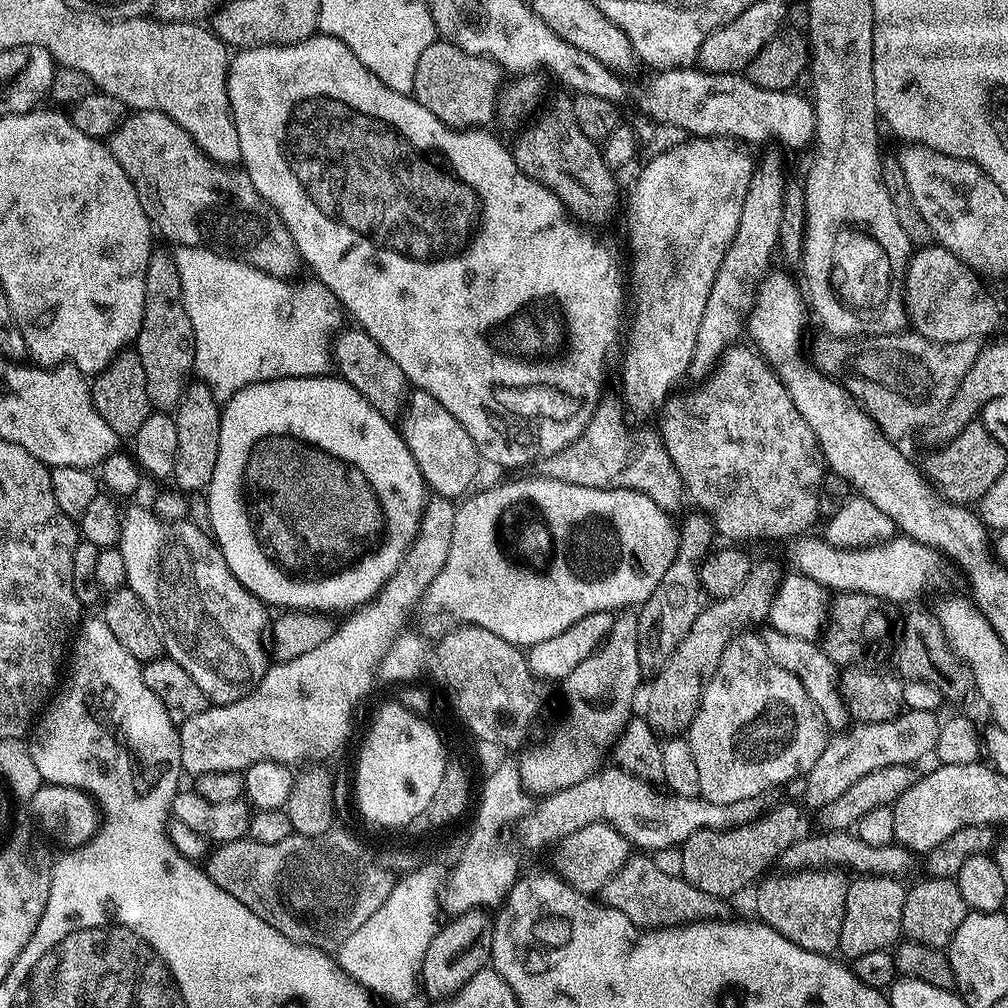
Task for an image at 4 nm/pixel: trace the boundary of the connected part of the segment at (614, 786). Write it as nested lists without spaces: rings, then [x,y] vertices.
[[[615,766],[597,770],[569,788],[557,788],[544,801],[537,803],[522,822],[524,844],[542,848],[572,832],[597,822],[612,824],[627,838],[629,845],[644,852],[680,846],[698,830],[736,828],[755,819],[756,800],[743,799],[732,803],[712,803],[704,797],[682,798],[661,792],[649,782],[638,779]]]

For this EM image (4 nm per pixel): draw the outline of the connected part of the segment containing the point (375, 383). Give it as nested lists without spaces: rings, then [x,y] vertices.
[[[352,326],[349,332],[344,331],[337,331],[330,344],[330,360],[340,379],[354,386],[354,390],[358,390],[358,394],[362,394],[362,398],[366,398],[366,402],[378,410],[378,414],[389,418],[399,417],[410,388],[406,374],[402,374],[394,358],[390,358],[390,354],[386,354],[386,350],[382,350],[382,346],[370,338],[370,334],[356,326]]]

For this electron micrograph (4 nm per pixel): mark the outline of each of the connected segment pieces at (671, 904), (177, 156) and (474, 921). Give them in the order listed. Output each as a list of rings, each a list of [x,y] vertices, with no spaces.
[[[648,854],[629,855],[622,870],[618,870],[618,874],[614,874],[610,882],[606,882],[602,900],[609,908],[626,914],[630,922],[645,930],[679,928],[686,924],[699,924],[701,920],[718,920],[729,915],[727,899],[703,893],[685,880],[683,875],[665,874],[658,870]]]
[[[133,111],[125,119],[124,123],[120,125],[120,129],[107,137],[106,143],[110,151],[114,154],[118,166],[122,166],[122,170],[126,170],[126,174],[138,194],[138,202],[142,202],[142,210],[146,210],[148,219],[158,229],[159,235],[161,232],[166,239],[173,240],[173,245],[186,248],[211,248],[214,252],[231,256],[233,260],[240,260],[243,264],[249,264],[266,274],[281,278],[292,278],[290,276],[294,275],[299,268],[302,268],[300,251],[294,242],[294,238],[290,238],[290,230],[286,230],[286,222],[282,222],[282,218],[266,202],[266,198],[262,198],[262,194],[258,194],[258,190],[254,190],[254,182],[250,182],[250,178],[244,173],[243,167],[216,164],[215,161],[196,145],[192,135],[186,130],[182,130],[182,126],[178,126],[178,122],[174,122],[174,118],[166,118],[166,114],[162,114],[161,112]]]
[[[482,910],[467,912],[453,917],[448,925],[437,931],[435,938],[426,946],[426,958],[422,962],[420,982],[423,995],[440,1000],[443,996],[454,998],[478,970],[482,970],[492,958],[493,921]]]

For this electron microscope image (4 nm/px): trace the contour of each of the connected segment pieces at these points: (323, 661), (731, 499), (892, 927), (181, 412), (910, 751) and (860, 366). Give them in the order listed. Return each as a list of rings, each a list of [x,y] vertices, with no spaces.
[[[432,498],[425,503],[424,514],[420,519],[420,533],[416,536],[408,552],[404,556],[404,561],[398,566],[398,570],[392,575],[387,583],[384,584],[383,590],[375,597],[368,601],[367,604],[361,605],[356,611],[351,613],[352,616],[344,625],[337,627],[326,638],[326,642],[322,642],[322,646],[314,646],[314,650],[309,650],[307,654],[302,654],[299,658],[293,660],[282,660],[279,662],[269,663],[268,668],[264,671],[264,676],[257,684],[249,690],[242,698],[238,698],[238,702],[230,702],[229,704],[212,704],[206,710],[202,710],[202,714],[197,714],[195,718],[190,718],[187,722],[179,725],[180,733],[180,766],[181,769],[189,777],[195,777],[200,774],[207,774],[211,771],[228,771],[243,773],[245,768],[254,766],[254,762],[278,762],[289,766],[297,766],[296,764],[304,764],[307,760],[324,760],[327,756],[332,756],[344,743],[348,740],[348,735],[352,732],[352,715],[356,712],[356,707],[360,704],[360,699],[367,694],[372,688],[372,683],[378,679],[378,669],[381,667],[383,658],[387,651],[390,650],[391,644],[405,631],[409,626],[408,619],[413,619],[414,613],[419,609],[420,600],[426,594],[426,590],[430,586],[430,582],[434,582],[434,578],[438,578],[442,566],[446,566],[446,554],[450,554],[450,538],[454,538],[454,518],[456,517],[457,505],[448,498]]]
[[[733,346],[725,352],[712,376],[700,386],[702,388],[698,389],[696,393],[690,395],[686,400],[669,399],[662,409],[662,415],[659,417],[661,420],[658,435],[664,441],[666,450],[678,470],[680,481],[684,483],[687,499],[692,499],[693,505],[712,517],[715,523],[715,531],[721,537],[724,535],[728,539],[725,541],[740,542],[736,540],[752,540],[754,538],[778,538],[782,540],[786,536],[788,536],[787,538],[796,538],[807,533],[811,529],[808,527],[820,516],[818,510],[820,484],[824,481],[826,475],[824,453],[820,451],[820,443],[814,438],[814,430],[810,430],[810,426],[806,426],[806,418],[802,418],[802,414],[798,414],[798,406],[794,406],[794,398],[790,398],[786,386],[780,381],[780,377],[777,376],[771,364],[751,347],[748,347],[749,349],[740,347]]]
[[[860,876],[846,890],[846,918],[842,918],[842,938],[838,949],[849,961],[871,954],[873,950],[888,950],[901,939],[902,906],[905,885],[891,876]]]
[[[202,382],[189,383],[182,398],[176,403],[174,419],[178,426],[178,454],[174,473],[175,487],[179,491],[203,493],[214,478],[214,466],[218,462],[218,438],[220,437],[221,401],[210,394],[210,386]]]
[[[904,710],[893,720],[873,724],[853,723],[851,726],[829,735],[828,744],[822,750],[818,762],[806,773],[803,803],[812,808],[823,810],[836,798],[842,798],[858,778],[882,770],[891,764],[915,765],[923,756],[931,757],[936,750],[940,733],[941,717],[926,710]]]
[[[911,330],[857,334],[853,337],[831,334],[822,336],[821,340],[812,344],[810,360],[814,368],[835,381],[893,442],[900,442],[903,436],[919,428],[928,428],[935,420],[937,423],[938,418],[943,417],[950,402],[956,397],[956,391],[962,386],[962,378],[966,378],[966,370],[974,366],[974,358],[978,358],[982,347],[980,340],[932,344]]]

